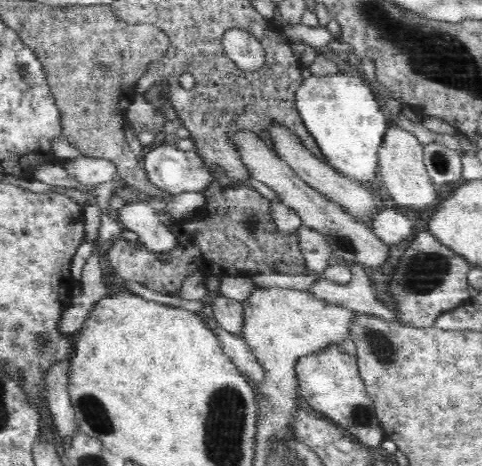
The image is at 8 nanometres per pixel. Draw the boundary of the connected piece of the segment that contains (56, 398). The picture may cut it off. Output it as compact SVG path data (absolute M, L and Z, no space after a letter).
M73 351L71 357L67 357L62 361L57 361L51 365L49 372L45 374L45 385L47 385L45 393L45 400L49 403L50 413L52 414L52 422L57 429L57 435L61 438L73 437L79 432L77 419L74 418L74 410L72 402L70 401L70 392L68 391L68 373L70 360L76 352Z

